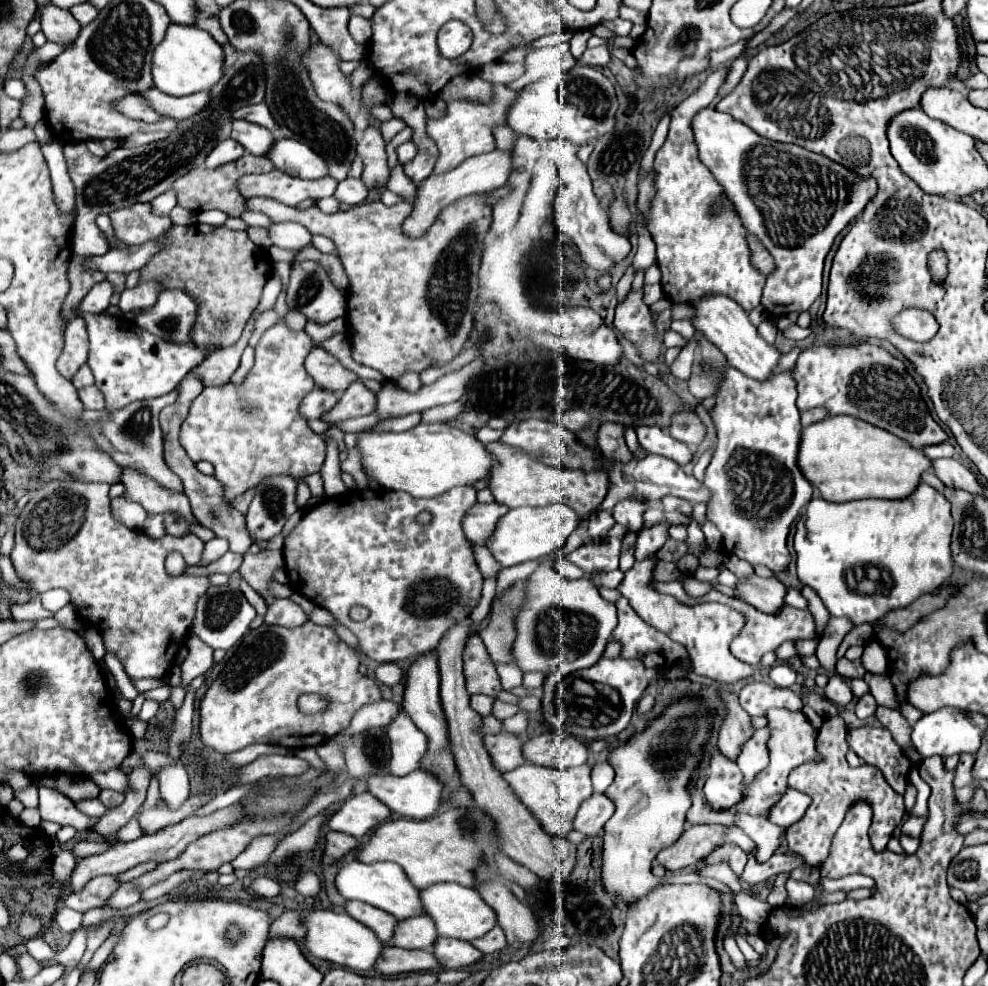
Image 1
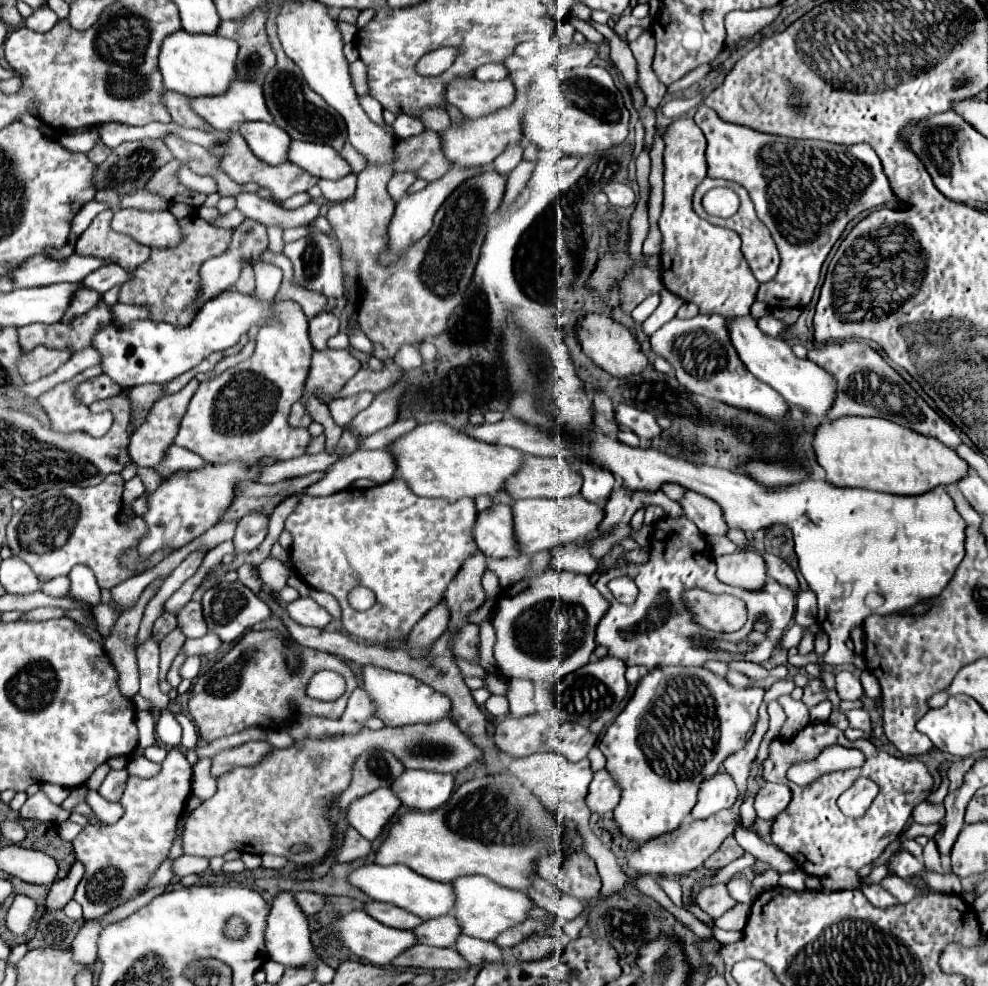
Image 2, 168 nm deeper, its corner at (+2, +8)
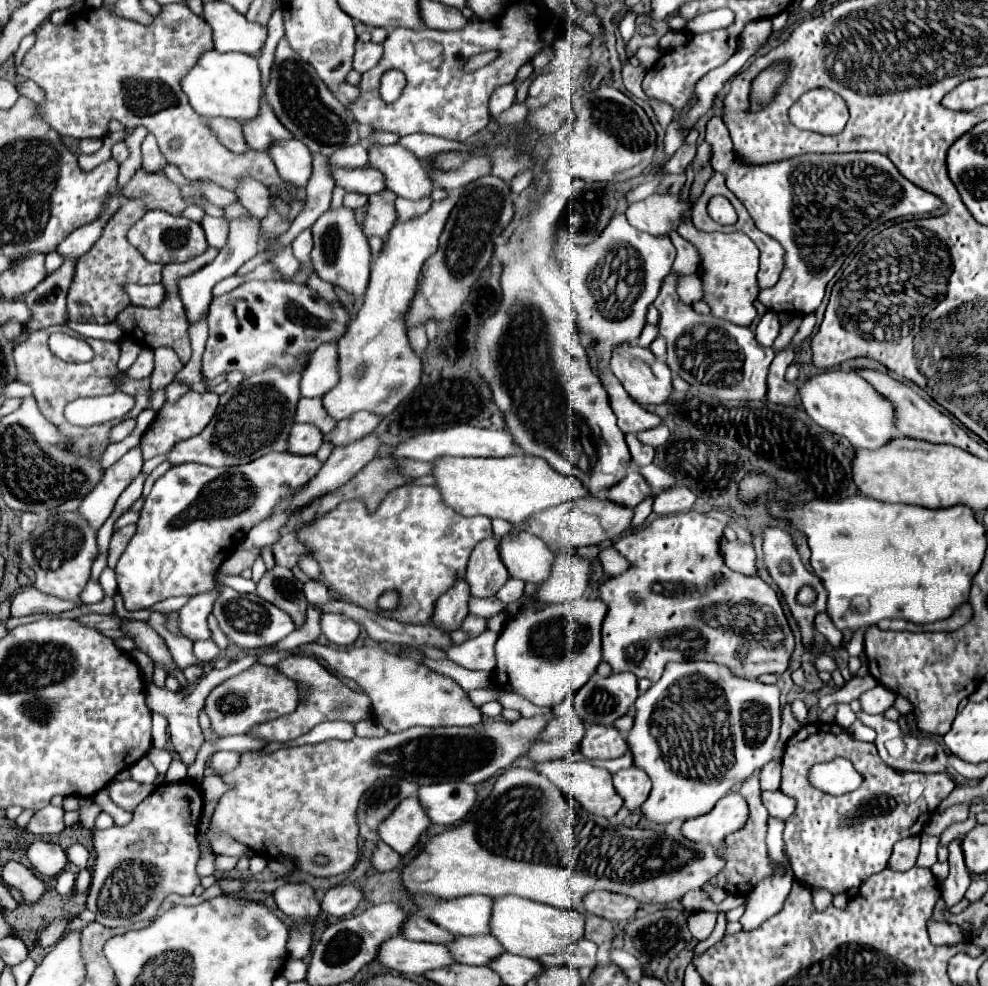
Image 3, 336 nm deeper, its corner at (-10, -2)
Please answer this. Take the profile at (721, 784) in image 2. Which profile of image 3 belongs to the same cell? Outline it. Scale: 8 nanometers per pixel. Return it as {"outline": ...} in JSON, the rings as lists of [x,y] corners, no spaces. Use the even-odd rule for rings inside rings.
{"outline":[[[730,792],[728,796],[722,796],[722,800],[716,802],[712,812],[686,820],[682,824],[682,832],[692,842],[702,844],[718,844],[724,840],[724,836],[744,828],[748,822],[748,804],[738,792]]]}

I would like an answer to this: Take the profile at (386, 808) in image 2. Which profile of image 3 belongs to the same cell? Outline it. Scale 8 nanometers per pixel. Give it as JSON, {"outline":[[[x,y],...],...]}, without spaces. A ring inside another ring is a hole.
{"outline":[[[416,796],[412,798],[406,798],[402,800],[392,816],[386,816],[382,822],[380,822],[380,828],[378,828],[378,836],[384,844],[388,844],[394,852],[398,854],[408,854],[420,834],[430,826],[430,820],[428,816],[424,814],[420,802]]]}

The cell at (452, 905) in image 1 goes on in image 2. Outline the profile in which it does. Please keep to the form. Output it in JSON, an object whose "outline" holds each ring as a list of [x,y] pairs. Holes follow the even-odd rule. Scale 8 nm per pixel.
{"outline":[[[464,876],[452,882],[452,886],[456,890],[454,916],[458,918],[462,932],[472,938],[496,940],[504,930],[524,922],[528,918],[528,912],[534,908],[534,902],[526,892],[504,888],[484,876]]]}

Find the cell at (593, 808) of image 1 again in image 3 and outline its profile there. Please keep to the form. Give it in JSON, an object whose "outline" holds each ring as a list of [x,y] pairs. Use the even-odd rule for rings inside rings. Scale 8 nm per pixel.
{"outline":[[[626,768],[614,774],[614,788],[624,800],[624,808],[636,810],[650,794],[650,778],[640,768]]]}

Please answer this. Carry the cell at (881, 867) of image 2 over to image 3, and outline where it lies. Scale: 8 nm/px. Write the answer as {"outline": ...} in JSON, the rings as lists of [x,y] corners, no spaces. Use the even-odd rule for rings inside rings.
{"outline":[[[922,832],[920,836],[921,836],[920,853],[916,861],[916,866],[922,868],[930,868],[938,860],[937,848],[940,843],[940,837],[930,836],[925,832]]]}

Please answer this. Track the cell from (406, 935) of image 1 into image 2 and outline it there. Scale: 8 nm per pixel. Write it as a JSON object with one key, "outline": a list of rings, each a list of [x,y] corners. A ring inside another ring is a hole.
{"outline":[[[444,916],[444,918],[434,918],[426,920],[424,926],[418,926],[414,930],[416,938],[420,938],[422,944],[428,946],[438,946],[438,948],[452,948],[462,934],[460,924],[454,916]]]}

